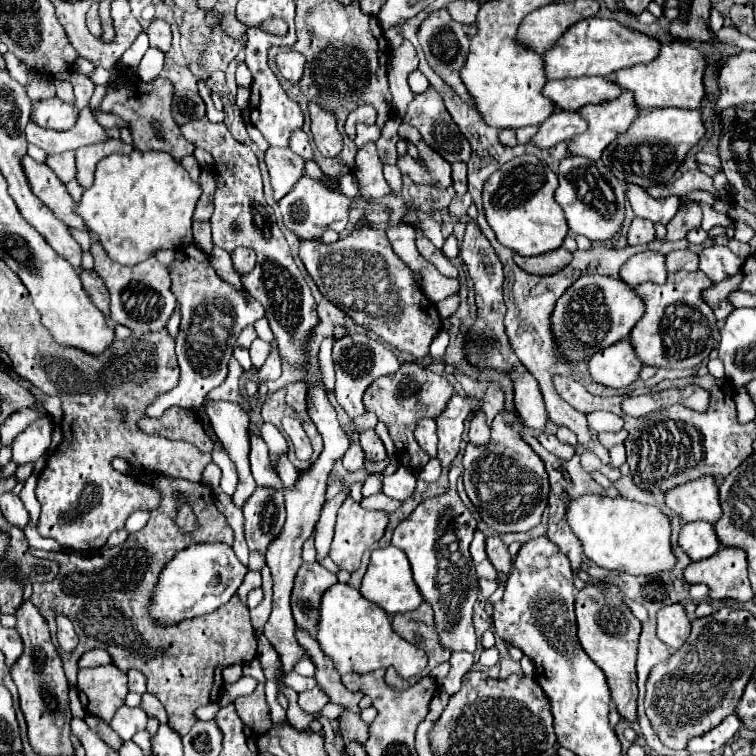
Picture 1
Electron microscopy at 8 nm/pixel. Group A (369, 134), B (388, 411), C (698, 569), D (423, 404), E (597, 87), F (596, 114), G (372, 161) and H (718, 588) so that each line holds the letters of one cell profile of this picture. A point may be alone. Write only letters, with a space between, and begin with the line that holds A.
A
B D
C H
E
F
G

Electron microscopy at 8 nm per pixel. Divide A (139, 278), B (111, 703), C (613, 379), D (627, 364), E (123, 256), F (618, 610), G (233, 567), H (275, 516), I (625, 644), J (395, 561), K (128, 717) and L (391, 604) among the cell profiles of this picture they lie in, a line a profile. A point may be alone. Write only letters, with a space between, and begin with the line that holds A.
A
B
C D
E
F I
G
H
J L
K

